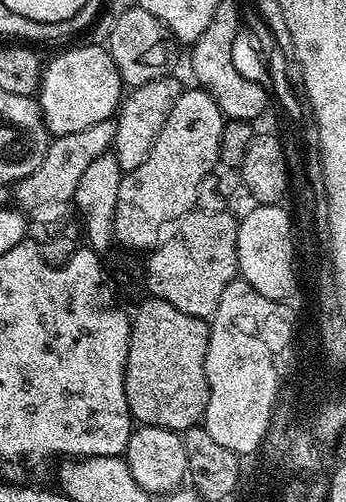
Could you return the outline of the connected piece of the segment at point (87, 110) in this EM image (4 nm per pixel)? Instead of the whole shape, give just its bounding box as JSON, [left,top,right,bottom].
[37,44,125,136]

